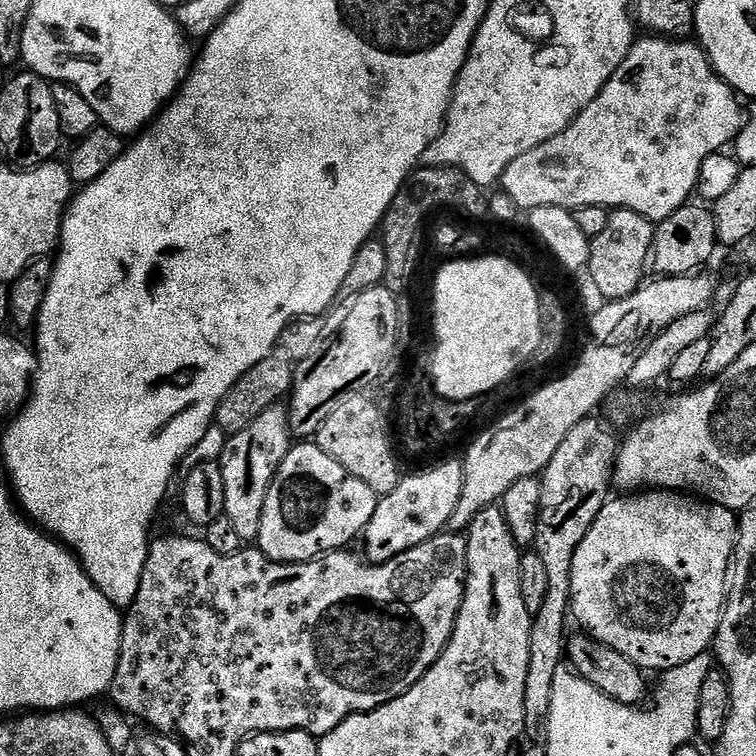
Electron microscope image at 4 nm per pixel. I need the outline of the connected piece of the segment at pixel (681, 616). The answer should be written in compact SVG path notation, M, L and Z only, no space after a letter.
M644 490L639 494L621 495L621 500L609 499L602 506L594 526L582 538L578 550L574 554L574 566L572 567L572 603L571 611L580 619L580 624L585 633L605 644L607 648L618 650L618 654L626 654L630 662L637 664L639 668L651 670L657 674L669 672L671 668L682 666L690 662L690 658L698 658L705 655L713 647L716 631L720 628L720 619L724 617L724 605L728 599L730 587L730 565L734 560L736 550L736 538L738 535L738 516L731 508L723 508L721 504L701 502L688 494L677 494L667 490Z

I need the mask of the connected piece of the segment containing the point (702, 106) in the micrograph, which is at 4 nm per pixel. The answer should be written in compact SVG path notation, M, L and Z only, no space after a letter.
M644 34L641 40L639 37L633 43L630 54L626 54L622 66L618 66L618 70L612 75L610 82L606 82L606 86L600 91L598 98L594 98L594 102L590 102L590 106L586 106L586 110L582 110L582 114L578 114L578 118L569 128L562 130L562 134L550 138L550 142L542 142L542 146L522 154L522 158L514 158L514 162L510 162L510 166L506 166L502 177L502 190L521 210L531 210L542 206L558 206L569 210L582 206L602 206L609 210L629 208L653 222L665 220L670 218L670 214L674 214L674 210L684 207L693 199L692 191L695 190L696 183L700 180L700 171L703 170L704 163L715 152L722 151L724 147L727 149L742 130L746 108L744 104L740 105L740 103L742 103L741 97L712 69L708 55L704 53L699 43L688 38Z

